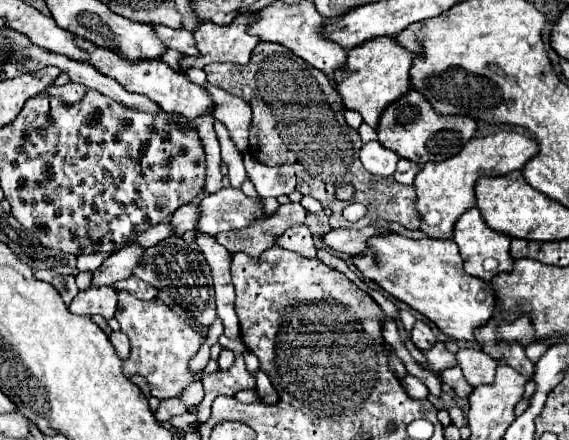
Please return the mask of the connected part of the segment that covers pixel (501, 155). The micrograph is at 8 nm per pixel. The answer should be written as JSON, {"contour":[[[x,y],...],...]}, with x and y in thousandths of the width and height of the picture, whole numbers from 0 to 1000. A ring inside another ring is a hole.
{"contour":[[[884,295],[863,309],[831,314],[821,323],[821,332],[796,359],[782,368],[757,368],[740,382],[740,391],[729,405],[733,427],[733,477],[743,491],[740,495],[740,523],[754,541],[793,541],[796,509],[803,495],[835,468],[835,414],[845,400],[884,400],[902,386],[916,386],[944,345],[947,327],[940,314],[905,300],[905,295]]]}

